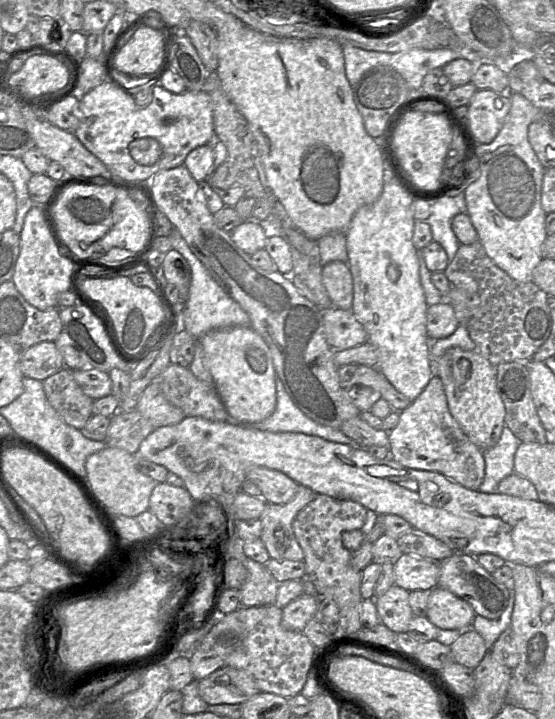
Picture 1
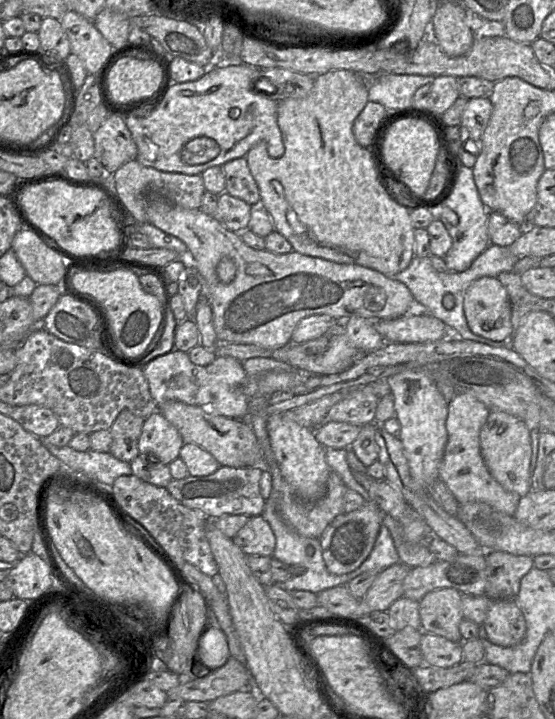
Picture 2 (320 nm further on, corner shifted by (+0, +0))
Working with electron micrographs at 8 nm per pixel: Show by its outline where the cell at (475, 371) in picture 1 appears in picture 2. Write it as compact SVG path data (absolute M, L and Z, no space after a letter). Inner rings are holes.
M490 411L480 431L480 449L487 469L504 489L520 497L530 492L531 430L523 420L505 412Z

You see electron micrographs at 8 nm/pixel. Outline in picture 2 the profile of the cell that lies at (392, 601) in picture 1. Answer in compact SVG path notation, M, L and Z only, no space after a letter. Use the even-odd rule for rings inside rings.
M453 588L427 593L419 601L422 631L462 643L464 640L459 631L459 624L464 619L461 598L462 594Z

